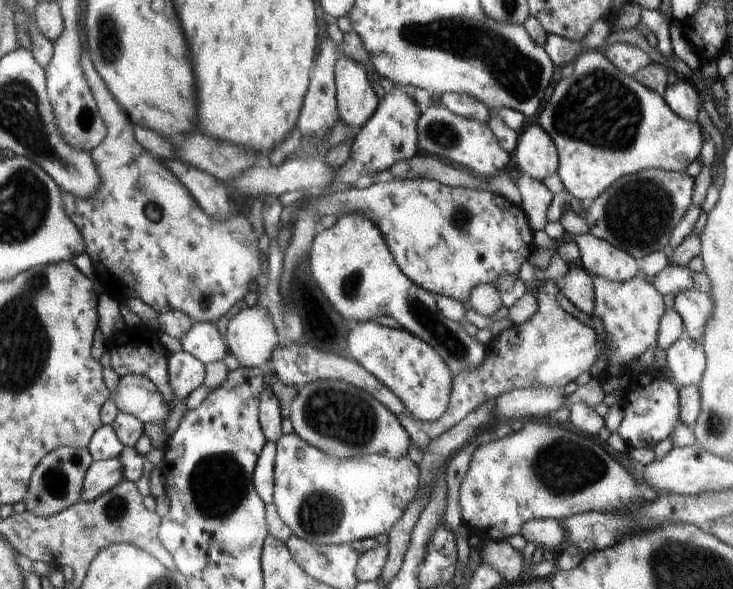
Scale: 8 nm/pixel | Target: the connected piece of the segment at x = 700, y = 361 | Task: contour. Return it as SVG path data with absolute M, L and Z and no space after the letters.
M683 336L666 349L667 368L683 387L698 386L705 369L705 352L692 337Z

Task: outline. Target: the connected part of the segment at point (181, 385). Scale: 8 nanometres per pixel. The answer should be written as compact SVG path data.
M184 350L170 353L167 360L167 373L173 399L172 409L177 402L188 398L191 392L202 386L205 379L205 364Z

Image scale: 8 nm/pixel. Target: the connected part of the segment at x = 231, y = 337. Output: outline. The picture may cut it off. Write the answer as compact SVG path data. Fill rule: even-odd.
M243 305L241 310L233 311L226 328L228 353L247 369L266 365L279 344L273 320L262 305Z

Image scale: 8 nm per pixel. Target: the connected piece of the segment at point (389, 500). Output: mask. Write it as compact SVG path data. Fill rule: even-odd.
M294 432L282 435L275 442L275 451L274 506L293 534L312 544L348 545L352 541L388 534L419 495L419 466L409 456L400 460L379 454L335 457L308 444Z

